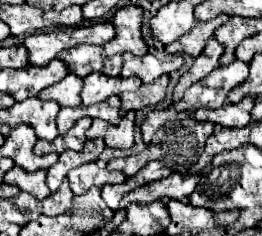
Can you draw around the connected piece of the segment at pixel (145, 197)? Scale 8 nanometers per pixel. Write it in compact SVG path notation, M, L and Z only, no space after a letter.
M172 172L164 180L154 180L152 184L144 184L144 188L136 188L136 192L130 192L124 198L124 208L128 202L142 202L148 204L150 200L164 200L164 198L176 198L176 200L186 200L196 184L200 182L198 174L192 176L182 176L178 172Z

